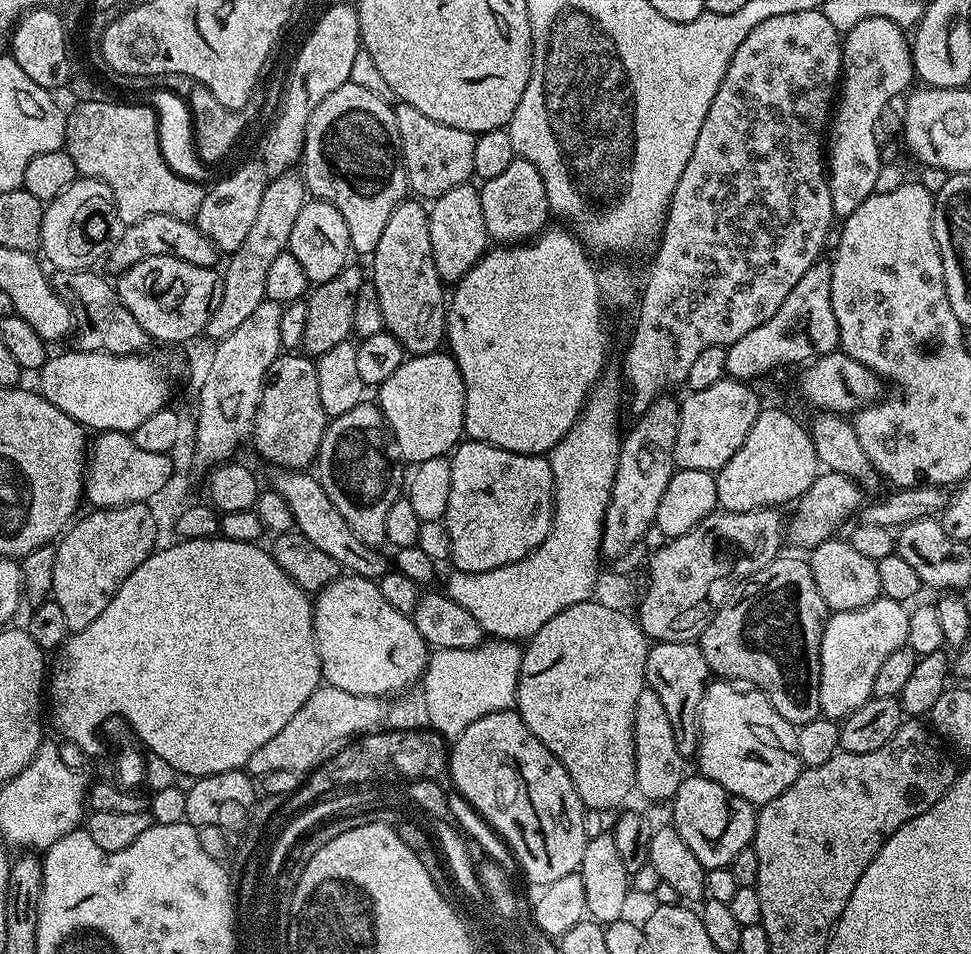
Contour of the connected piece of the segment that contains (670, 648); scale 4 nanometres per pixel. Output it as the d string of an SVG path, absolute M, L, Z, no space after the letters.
M691 640L682 642L653 643L646 654L647 687L662 698L662 706L666 706L666 715L670 717L670 726L674 726L674 738L680 751L685 754L695 753L698 748L698 721L704 692L710 683L708 663L702 654L699 643Z

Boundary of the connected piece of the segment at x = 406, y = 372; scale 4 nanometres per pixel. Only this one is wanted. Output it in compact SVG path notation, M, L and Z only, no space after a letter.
M437 350L421 356L409 355L402 362L402 366L398 366L398 370L394 370L394 374L390 374L390 378L386 378L386 382L378 386L378 392L380 392L378 407L395 441L396 449L400 451L405 461L412 460L413 465L418 465L430 458L447 457L452 449L461 443L465 435L464 383L455 358L447 351Z

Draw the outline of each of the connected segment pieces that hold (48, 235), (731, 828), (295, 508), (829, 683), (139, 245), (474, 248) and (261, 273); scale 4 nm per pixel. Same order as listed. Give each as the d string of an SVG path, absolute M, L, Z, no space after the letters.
M78 178L58 198L47 201L42 218L42 242L40 248L44 252L43 259L53 269L62 272L82 272L93 267L96 259L101 259L102 248L96 239L108 219L113 219L116 207L110 194L110 186L101 180Z
M699 774L685 775L682 786L672 795L670 801L672 807L671 827L678 830L682 842L690 846L690 851L694 853L694 858L702 862L705 870L709 868L727 868L738 854L738 850L749 847L753 843L756 834L756 814L757 805L751 804L746 798L738 798L738 794L730 794L718 782Z
M280 470L275 473L270 484L271 491L282 494L286 498L286 506L290 506L290 514L295 531L302 533L314 546L318 546L334 562L340 564L345 573L353 576L365 576L368 580L376 580L389 571L390 564L384 561L383 551L371 548L362 542L358 535L350 530L345 518L338 514L337 507L327 497L326 490L320 485L315 475L307 476L309 473L304 470Z
M879 598L861 609L829 615L820 647L820 710L827 719L843 721L872 699L874 678L882 662L908 643L909 613L899 600Z
M154 214L150 218L142 218L138 222L127 225L123 231L124 233L117 238L116 245L109 252L107 249L106 252L106 260L108 256L108 264L113 268L113 273L122 273L130 266L151 256L178 258L182 262L190 262L194 266L202 266L203 268L217 267L218 249L216 243L210 238L206 238L206 234L202 234L202 230L196 227L191 220L170 218L166 214Z
M475 183L454 186L454 190L446 190L446 194L431 201L428 208L428 225L434 266L438 266L438 274L445 281L459 282L490 247L486 222L482 218L480 189Z
M289 170L273 175L265 183L262 203L258 205L258 215L254 217L250 231L246 233L242 246L238 246L238 250L227 257L228 265L222 268L222 294L210 314L206 329L206 336L212 342L222 341L234 334L234 330L238 330L238 326L242 326L242 322L246 322L246 318L250 318L250 314L254 314L254 310L258 310L258 306L266 299L266 273L274 263L274 258L286 251L290 230L294 230L294 222L305 199L304 177L299 171Z

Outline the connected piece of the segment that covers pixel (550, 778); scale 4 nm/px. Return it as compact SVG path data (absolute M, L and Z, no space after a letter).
M509 710L506 712L486 714L486 718L478 718L478 722L466 726L464 733L462 733L461 736L455 737L454 743L450 748L450 777L451 776L453 782L456 783L453 784L455 791L459 792L469 801L480 816L487 821L491 831L499 835L504 843L510 847L518 868L520 863L521 870L524 871L537 886L543 886L550 882L558 882L558 878L566 878L566 874L570 874L579 869L584 848L589 842L586 836L586 830L584 829L584 815L586 809L578 798L578 790L574 790L574 782L570 778L570 774L564 769L563 762L561 762L539 738L534 734L530 734L530 730L526 726L524 719L520 717L519 712Z

